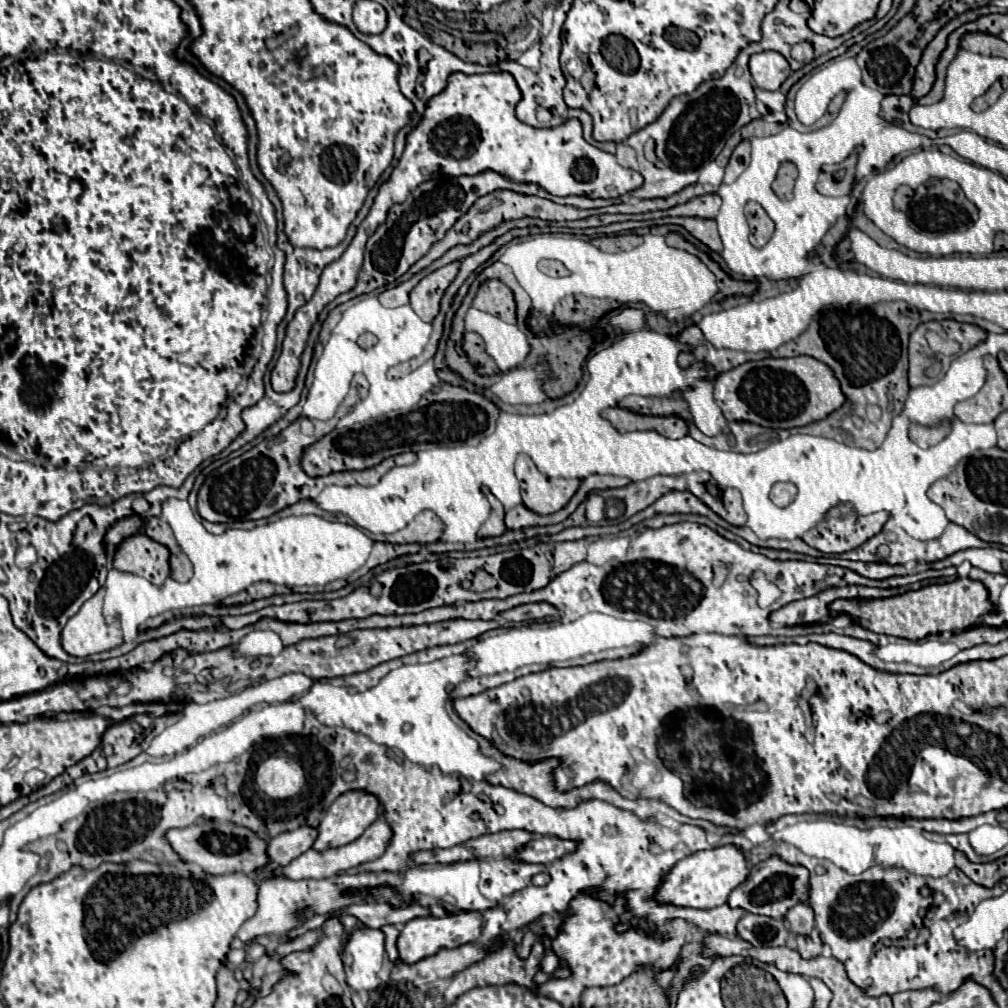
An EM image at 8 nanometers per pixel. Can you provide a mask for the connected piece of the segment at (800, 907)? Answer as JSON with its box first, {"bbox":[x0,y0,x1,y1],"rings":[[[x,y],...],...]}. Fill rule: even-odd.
{"bbox":[786,903,816,935],"rings":[[[796,903],[788,913],[786,919],[790,921],[790,933],[792,935],[812,935],[816,931],[814,927],[814,911],[808,903]]]}

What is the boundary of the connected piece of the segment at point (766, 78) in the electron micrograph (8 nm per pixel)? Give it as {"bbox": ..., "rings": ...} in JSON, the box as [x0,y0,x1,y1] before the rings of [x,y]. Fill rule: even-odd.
{"bbox":[750,51,790,91],"rings":[[[762,51],[750,57],[750,73],[760,89],[774,91],[790,75],[788,61],[776,51]]]}

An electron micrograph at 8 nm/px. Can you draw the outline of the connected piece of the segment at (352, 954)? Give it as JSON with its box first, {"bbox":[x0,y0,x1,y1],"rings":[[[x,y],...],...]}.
{"bbox":[342,927,386,991],"rings":[[[354,927],[342,953],[346,981],[354,991],[372,991],[380,985],[380,969],[386,963],[384,933],[370,927]]]}

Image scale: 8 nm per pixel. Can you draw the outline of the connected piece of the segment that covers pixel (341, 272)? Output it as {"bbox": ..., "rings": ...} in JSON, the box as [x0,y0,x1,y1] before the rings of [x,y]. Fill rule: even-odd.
{"bbox":[270,71,642,393],"rings":[[[456,71],[448,77],[446,89],[434,95],[426,103],[420,123],[406,137],[406,149],[398,165],[392,169],[390,179],[380,185],[378,195],[370,207],[370,213],[358,225],[352,243],[348,245],[348,249],[342,253],[340,259],[328,263],[322,269],[320,283],[312,299],[306,301],[296,311],[294,319],[288,323],[286,337],[282,341],[282,353],[270,377],[274,391],[278,393],[292,391],[294,379],[300,369],[300,355],[304,351],[308,333],[318,319],[318,313],[334,297],[350,291],[352,285],[356,285],[366,239],[384,221],[388,209],[394,203],[404,201],[404,197],[412,189],[416,189],[416,185],[428,181],[432,175],[442,171],[450,177],[456,177],[456,175],[476,175],[482,173],[484,169],[492,169],[516,181],[538,183],[550,195],[588,195],[604,199],[624,195],[642,185],[642,175],[638,171],[618,165],[614,155],[584,141],[582,125],[578,119],[568,119],[566,123],[550,129],[538,129],[518,121],[514,109],[520,97],[522,93],[514,77],[506,71],[482,73],[482,75],[466,75]]]}

